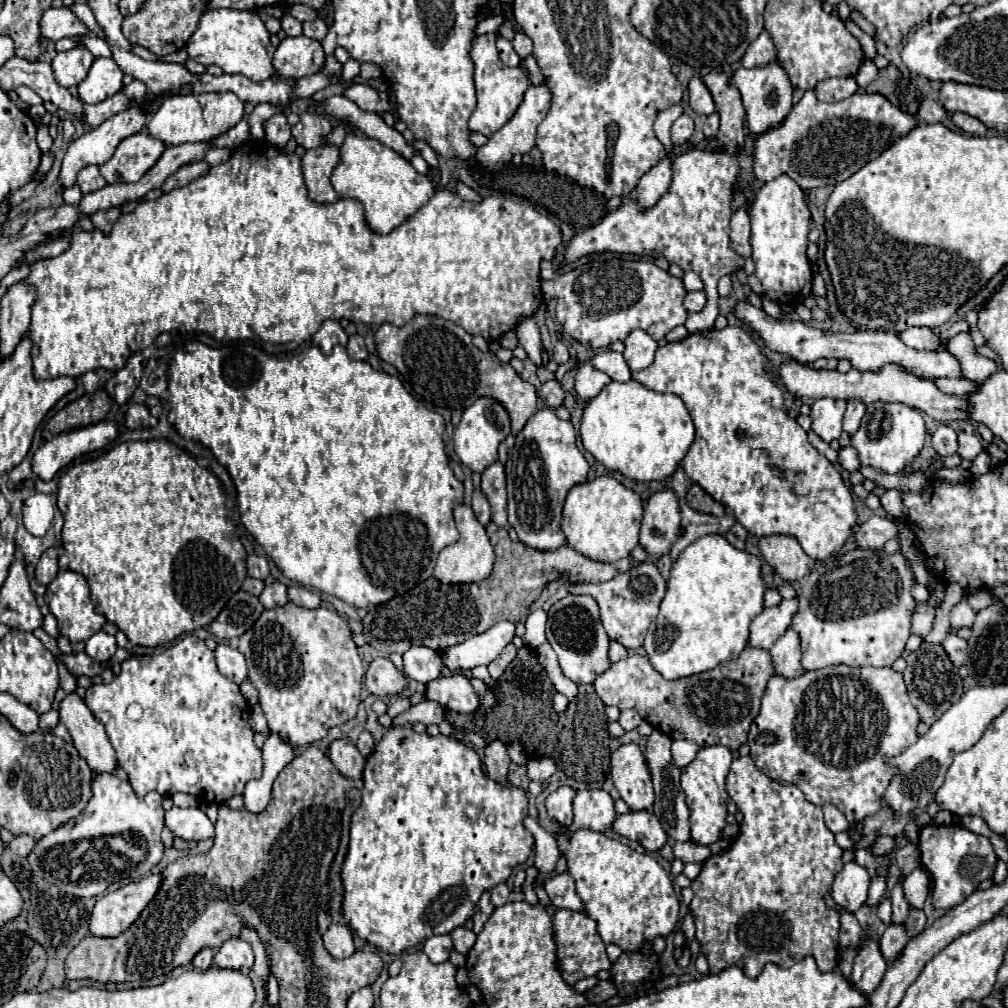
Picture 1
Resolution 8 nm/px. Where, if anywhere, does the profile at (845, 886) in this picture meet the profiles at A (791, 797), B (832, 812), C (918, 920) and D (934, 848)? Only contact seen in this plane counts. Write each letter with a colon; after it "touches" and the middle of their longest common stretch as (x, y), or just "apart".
A: touches (834, 879)
B: apart
C: apart
D: apart

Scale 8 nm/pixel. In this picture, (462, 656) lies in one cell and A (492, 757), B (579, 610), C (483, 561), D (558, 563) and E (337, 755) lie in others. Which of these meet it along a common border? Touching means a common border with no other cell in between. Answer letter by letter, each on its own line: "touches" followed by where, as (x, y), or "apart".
A: apart
B: apart
C: apart
D: touches (477, 633)
E: apart

